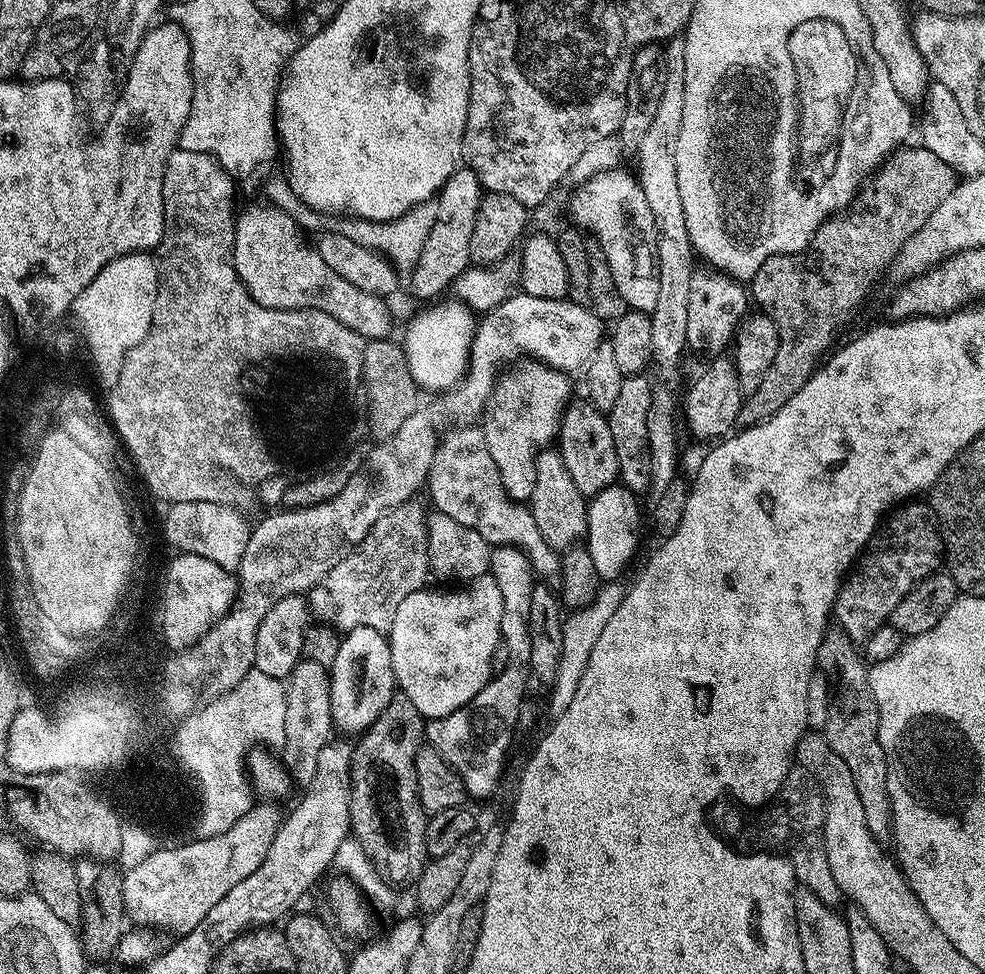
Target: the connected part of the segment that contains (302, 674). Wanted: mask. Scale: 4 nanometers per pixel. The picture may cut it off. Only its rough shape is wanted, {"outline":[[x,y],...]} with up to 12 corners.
{"outline":[[303,658],[287,676],[282,763],[314,782],[333,739],[330,672]]}

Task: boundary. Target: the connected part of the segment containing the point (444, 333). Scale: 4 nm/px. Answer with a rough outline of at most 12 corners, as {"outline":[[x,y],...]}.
{"outline":[[429,303],[404,332],[417,389],[439,394],[468,370],[477,317]]}

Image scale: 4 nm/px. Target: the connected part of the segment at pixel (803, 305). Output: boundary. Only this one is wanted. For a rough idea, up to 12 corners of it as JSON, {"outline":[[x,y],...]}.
{"outline":[[897,148],[750,296],[776,353],[737,425],[778,414],[956,188]]}

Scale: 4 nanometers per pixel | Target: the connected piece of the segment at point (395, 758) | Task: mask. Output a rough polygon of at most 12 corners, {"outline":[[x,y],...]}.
{"outline":[[397,690],[352,749],[350,832],[380,877],[430,859],[425,739]]}

